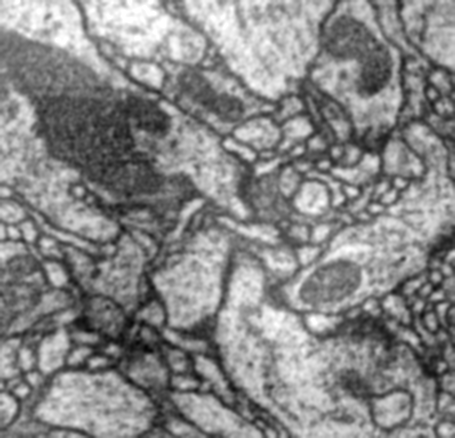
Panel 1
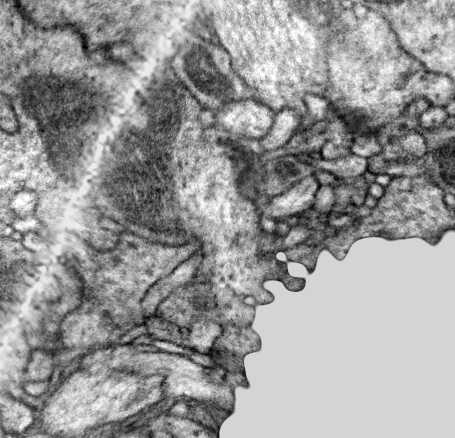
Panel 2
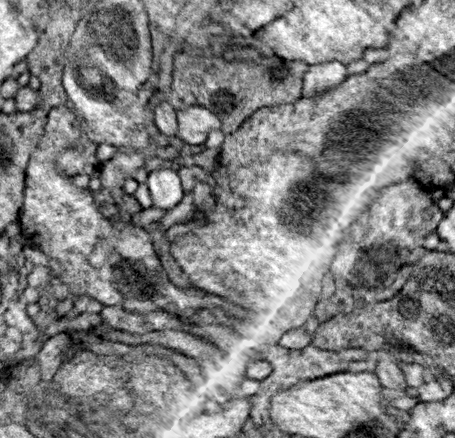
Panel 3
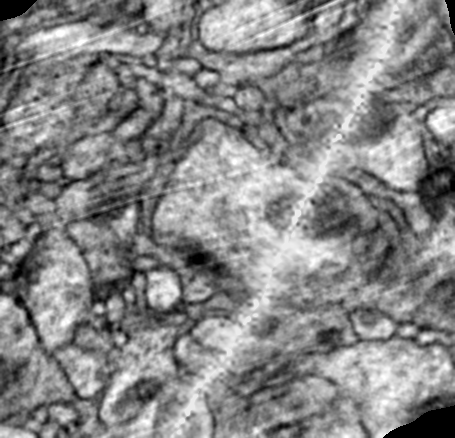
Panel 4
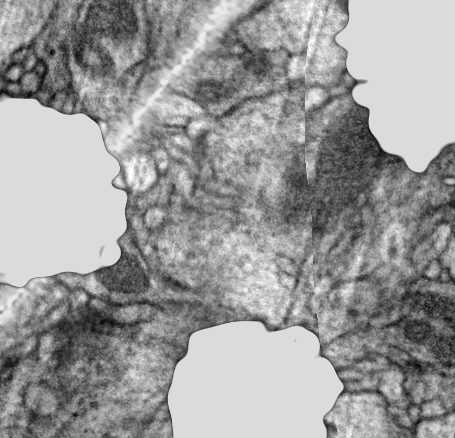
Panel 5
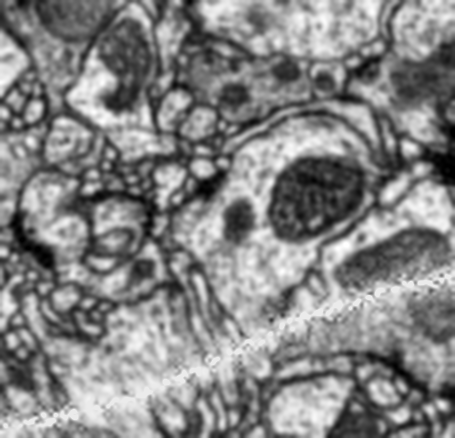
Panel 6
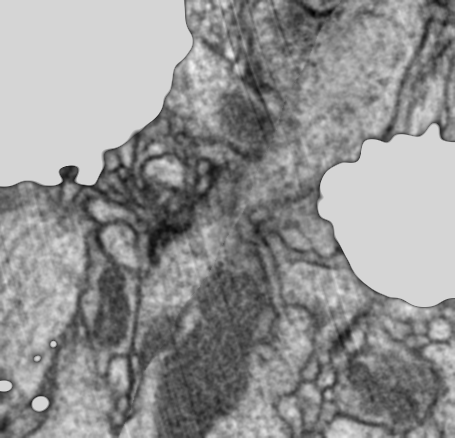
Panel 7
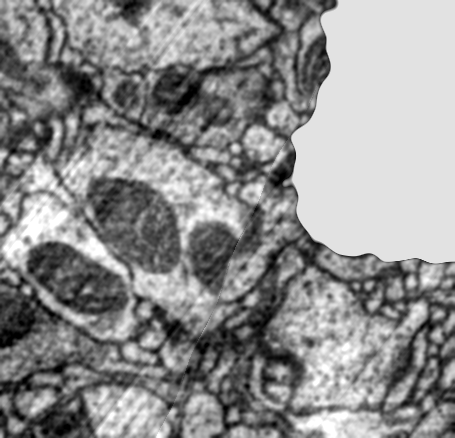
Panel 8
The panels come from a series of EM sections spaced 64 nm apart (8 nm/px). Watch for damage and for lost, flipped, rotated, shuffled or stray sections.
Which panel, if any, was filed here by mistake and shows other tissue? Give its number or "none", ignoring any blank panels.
none

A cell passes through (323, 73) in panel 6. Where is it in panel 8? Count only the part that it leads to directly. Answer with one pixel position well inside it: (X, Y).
(125, 93)

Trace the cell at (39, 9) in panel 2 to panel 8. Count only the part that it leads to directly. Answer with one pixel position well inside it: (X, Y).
(127, 12)

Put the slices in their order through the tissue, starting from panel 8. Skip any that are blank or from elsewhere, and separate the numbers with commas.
8, 6, 4, 3, 5, 1, 7, 2

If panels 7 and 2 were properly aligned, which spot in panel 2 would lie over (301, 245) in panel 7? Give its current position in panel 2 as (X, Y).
(178, 274)

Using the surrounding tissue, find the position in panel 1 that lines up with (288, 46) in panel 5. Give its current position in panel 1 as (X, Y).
(161, 57)

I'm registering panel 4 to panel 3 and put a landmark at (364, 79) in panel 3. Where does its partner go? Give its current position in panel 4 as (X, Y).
(408, 316)

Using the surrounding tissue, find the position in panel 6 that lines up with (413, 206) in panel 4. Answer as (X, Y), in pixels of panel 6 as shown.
(414, 168)

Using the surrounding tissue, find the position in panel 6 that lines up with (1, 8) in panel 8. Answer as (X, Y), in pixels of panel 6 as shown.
(441, 0)

